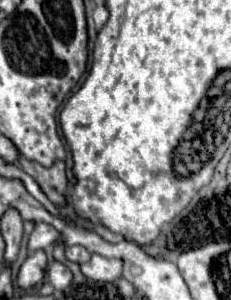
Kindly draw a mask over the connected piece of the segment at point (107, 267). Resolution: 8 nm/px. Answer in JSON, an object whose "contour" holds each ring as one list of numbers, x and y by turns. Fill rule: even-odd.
{"contour":[[91,255,89,263,81,265,83,275,87,275,93,281,105,281,105,283,113,283,115,279,121,277,123,271,123,261,121,259,109,259,109,257,101,257,101,255]]}

